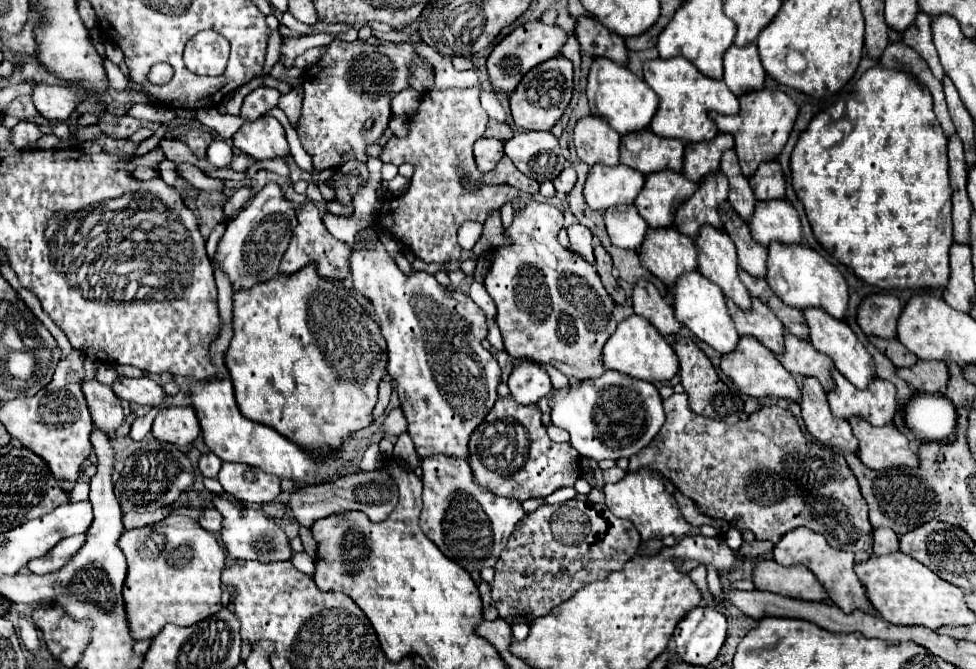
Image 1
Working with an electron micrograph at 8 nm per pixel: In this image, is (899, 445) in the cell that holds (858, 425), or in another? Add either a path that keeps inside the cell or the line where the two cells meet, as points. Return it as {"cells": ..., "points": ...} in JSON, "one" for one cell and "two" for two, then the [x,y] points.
{"cells":"one","points":[[877,437]]}

